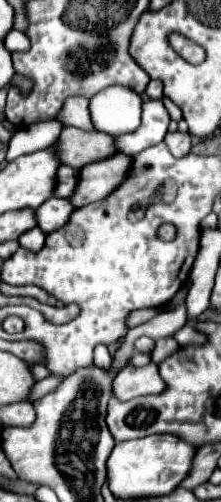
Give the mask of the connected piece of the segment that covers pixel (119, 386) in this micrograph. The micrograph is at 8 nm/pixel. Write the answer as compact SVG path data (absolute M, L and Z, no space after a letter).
M154 362L134 368L128 364L122 368L114 378L114 396L118 400L132 400L136 396L146 396L146 394L158 394L164 390L164 382L158 374L158 366Z

